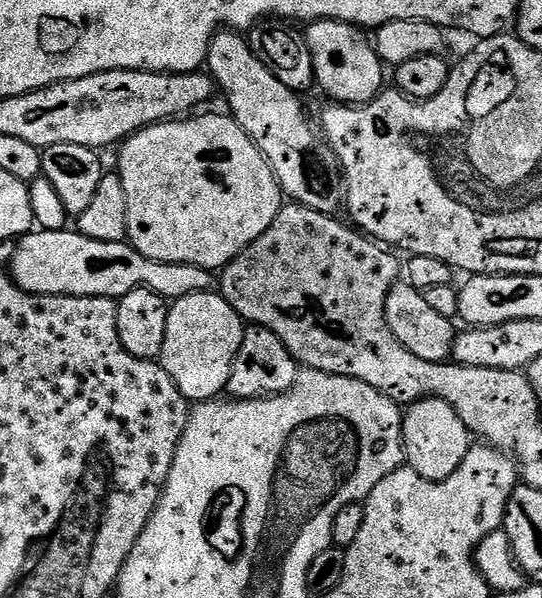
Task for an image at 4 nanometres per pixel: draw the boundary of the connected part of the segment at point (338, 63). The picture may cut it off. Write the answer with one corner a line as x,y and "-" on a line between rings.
325,18
322,22
311,22
304,27
305,43
311,48
313,77
316,85
321,85
323,93
337,104
363,106
375,100
386,89
387,67
376,49
360,38
358,27
350,22
336,22

